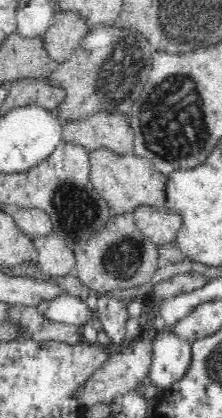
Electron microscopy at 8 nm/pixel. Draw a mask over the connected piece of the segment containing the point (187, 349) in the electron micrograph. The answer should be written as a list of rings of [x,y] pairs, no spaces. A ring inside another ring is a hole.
[[[169,331],[156,333],[155,340],[157,352],[149,377],[154,385],[167,389],[191,369],[192,345]]]

